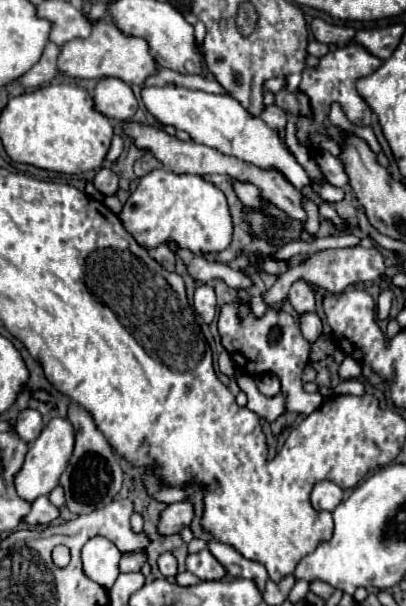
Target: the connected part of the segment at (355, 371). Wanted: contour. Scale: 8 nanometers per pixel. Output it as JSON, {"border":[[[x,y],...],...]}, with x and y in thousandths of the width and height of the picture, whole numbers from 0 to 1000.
{"border":[[[850,589],[840,599],[835,599],[835,622],[840,625],[874,625],[889,619],[889,602],[865,592],[865,589]]]}

